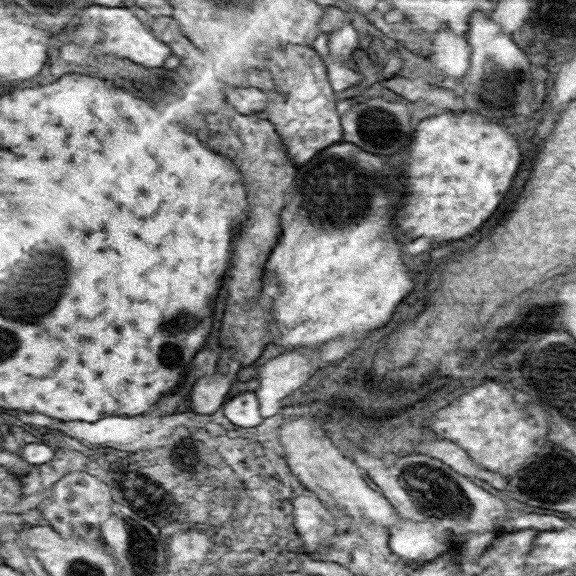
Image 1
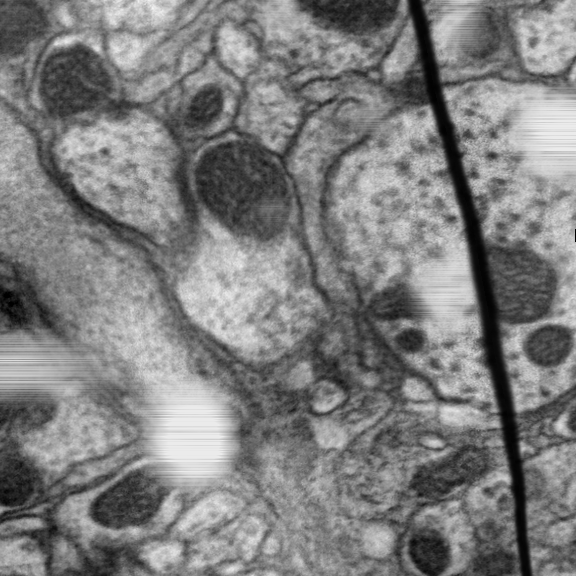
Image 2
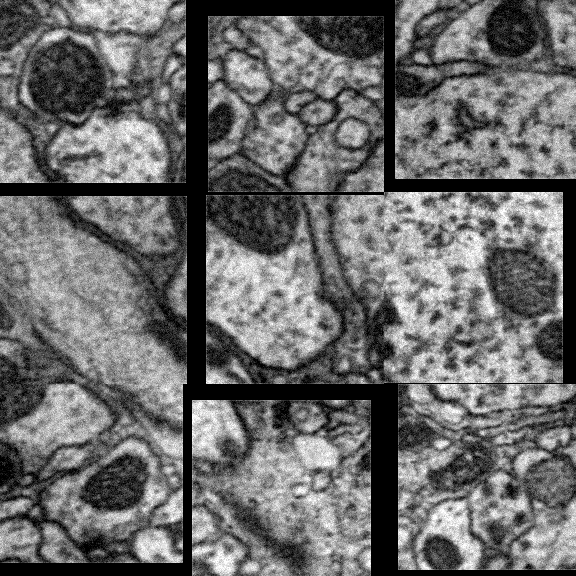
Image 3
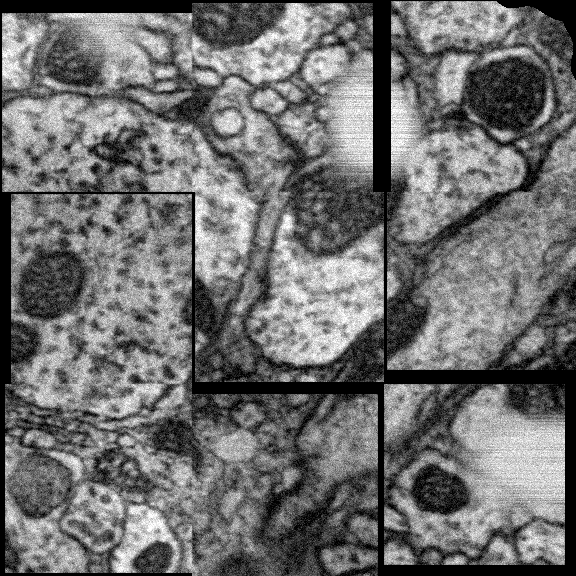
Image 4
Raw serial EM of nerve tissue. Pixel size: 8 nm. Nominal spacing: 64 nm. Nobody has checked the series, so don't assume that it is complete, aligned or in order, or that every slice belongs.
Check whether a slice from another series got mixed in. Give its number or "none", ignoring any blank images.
none

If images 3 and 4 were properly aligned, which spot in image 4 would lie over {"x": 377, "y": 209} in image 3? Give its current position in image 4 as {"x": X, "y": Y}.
{"x": 214, "y": 204}

